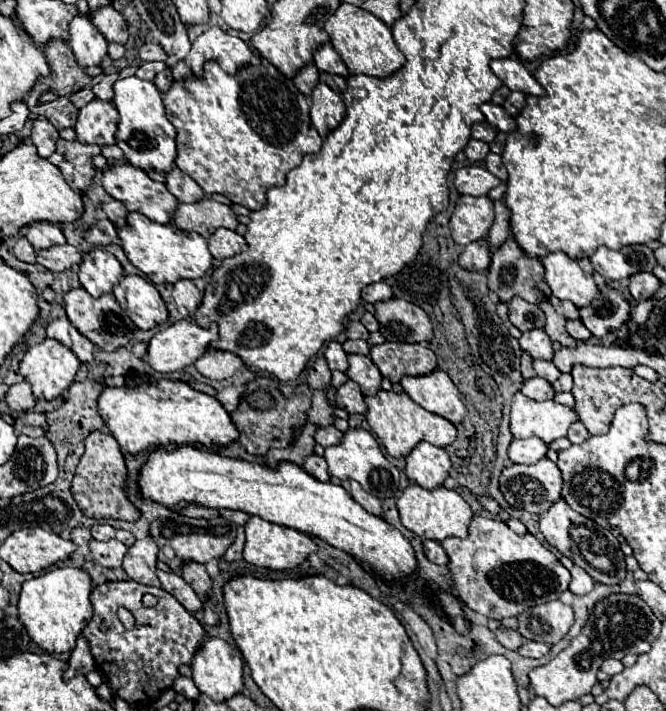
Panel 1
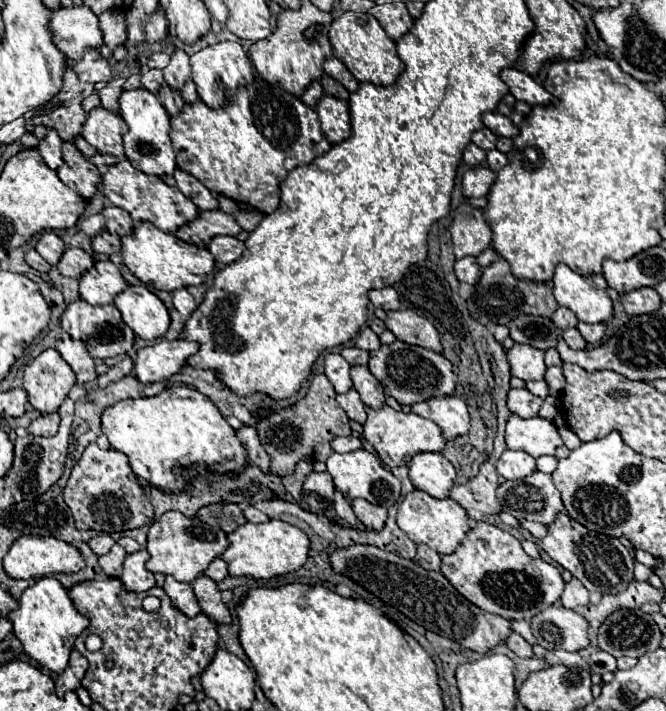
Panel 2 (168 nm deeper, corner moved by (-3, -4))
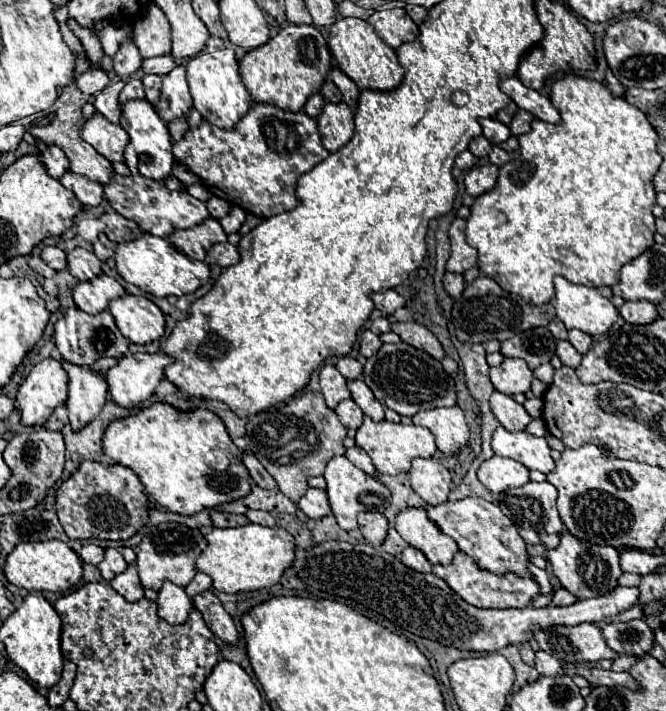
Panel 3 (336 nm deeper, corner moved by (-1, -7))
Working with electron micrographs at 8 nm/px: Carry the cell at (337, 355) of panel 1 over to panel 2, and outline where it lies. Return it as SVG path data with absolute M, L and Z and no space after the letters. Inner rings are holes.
M328 352L324 356L324 372L330 378L330 382L334 384L334 390L338 394L348 392L352 388L352 380L350 380L350 364L340 356L340 354L332 354Z

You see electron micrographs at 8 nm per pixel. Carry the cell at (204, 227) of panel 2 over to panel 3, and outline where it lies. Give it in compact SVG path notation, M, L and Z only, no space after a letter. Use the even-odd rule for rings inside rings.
M206 219L196 227L174 231L170 235L170 241L176 249L186 253L190 259L204 261L206 251L216 243L226 243L226 233L222 231L220 223L216 219Z

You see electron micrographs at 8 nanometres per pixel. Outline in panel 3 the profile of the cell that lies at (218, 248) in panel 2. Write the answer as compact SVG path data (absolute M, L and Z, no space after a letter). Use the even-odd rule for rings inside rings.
M216 243L208 251L206 261L208 263L216 263L220 267L230 267L230 265L234 265L234 263L240 261L240 253L238 253L238 247L232 245L232 243Z

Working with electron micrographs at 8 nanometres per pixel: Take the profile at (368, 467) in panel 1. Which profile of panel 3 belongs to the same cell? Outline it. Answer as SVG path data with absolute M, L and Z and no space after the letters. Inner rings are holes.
M332 457L326 463L324 479L328 483L326 493L328 493L328 501L330 501L332 513L334 513L336 521L338 521L340 529L344 529L344 531L358 529L356 515L360 511L384 511L390 505L390 491L388 491L388 487L384 487L376 477L366 475L362 469L352 465L346 457Z

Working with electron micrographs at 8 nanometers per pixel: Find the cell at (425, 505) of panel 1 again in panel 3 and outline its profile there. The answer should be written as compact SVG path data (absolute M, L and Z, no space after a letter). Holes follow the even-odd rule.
M404 509L396 517L396 531L402 539L422 551L430 563L450 565L458 547L454 539L444 535L428 517L424 509Z

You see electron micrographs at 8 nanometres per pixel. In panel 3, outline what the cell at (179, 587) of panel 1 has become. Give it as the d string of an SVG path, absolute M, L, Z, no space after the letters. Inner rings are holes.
M166 581L158 593L158 615L168 621L170 625L184 623L188 619L188 613L192 609L192 601L186 595L186 591L170 581Z

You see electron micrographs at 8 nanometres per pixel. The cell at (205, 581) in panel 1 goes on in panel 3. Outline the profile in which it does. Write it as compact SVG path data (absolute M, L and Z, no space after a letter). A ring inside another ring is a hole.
M206 591L206 593L196 595L192 599L192 603L202 613L206 625L210 627L210 631L220 641L224 641L228 645L236 645L238 643L238 629L236 629L232 617L226 613L226 609L220 603L220 599L212 591Z

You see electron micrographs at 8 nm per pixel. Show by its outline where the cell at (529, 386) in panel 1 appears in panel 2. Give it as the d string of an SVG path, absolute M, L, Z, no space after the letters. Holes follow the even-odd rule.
M512 388L508 392L508 408L522 416L522 418L532 418L538 414L540 406L542 406L542 398L540 396L534 396L532 392L528 392L526 388Z

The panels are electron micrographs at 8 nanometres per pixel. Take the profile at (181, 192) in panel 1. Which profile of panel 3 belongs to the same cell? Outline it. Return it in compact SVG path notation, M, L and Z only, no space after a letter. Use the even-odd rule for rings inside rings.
M210 197L210 201L206 201L206 205L208 205L208 211L210 211L210 215L214 219L220 219L220 217L228 215L230 209L232 209L230 203L224 201L224 199L220 199L220 197Z

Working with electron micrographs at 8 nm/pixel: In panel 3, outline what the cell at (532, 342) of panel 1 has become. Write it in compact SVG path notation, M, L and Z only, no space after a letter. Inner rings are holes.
M504 359L498 367L490 369L490 381L496 391L504 395L526 393L534 375L522 359Z

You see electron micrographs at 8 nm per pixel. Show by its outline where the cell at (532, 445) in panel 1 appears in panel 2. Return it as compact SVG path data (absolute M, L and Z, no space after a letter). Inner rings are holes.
M504 450L504 454L498 460L498 474L506 480L516 480L532 474L536 470L536 460L528 456L526 452L516 450Z

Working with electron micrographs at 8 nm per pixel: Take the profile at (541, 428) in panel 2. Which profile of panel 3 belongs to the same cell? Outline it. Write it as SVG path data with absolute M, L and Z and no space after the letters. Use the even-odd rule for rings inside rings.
M498 427L492 437L492 449L500 457L510 457L522 463L526 469L536 469L544 475L554 471L554 461L550 457L550 447L544 437L528 435L526 431L510 433L504 427Z

